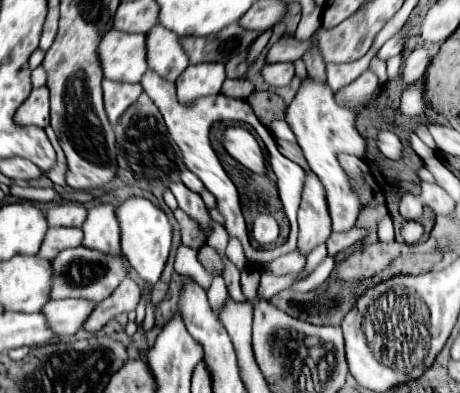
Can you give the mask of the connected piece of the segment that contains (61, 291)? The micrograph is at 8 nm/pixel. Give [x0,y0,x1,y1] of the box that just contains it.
[49,247,127,303]

